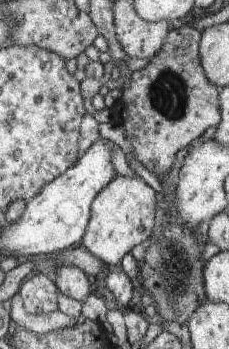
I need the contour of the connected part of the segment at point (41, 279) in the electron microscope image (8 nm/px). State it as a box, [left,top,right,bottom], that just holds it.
[16,272,57,314]

